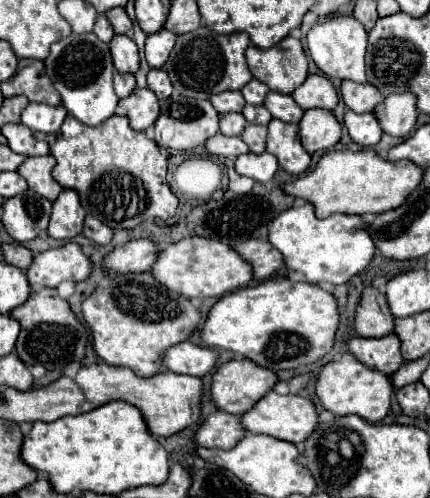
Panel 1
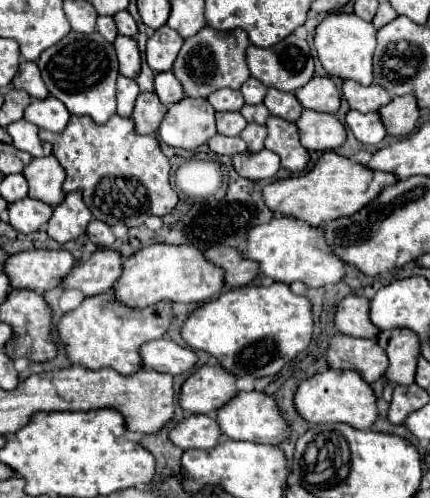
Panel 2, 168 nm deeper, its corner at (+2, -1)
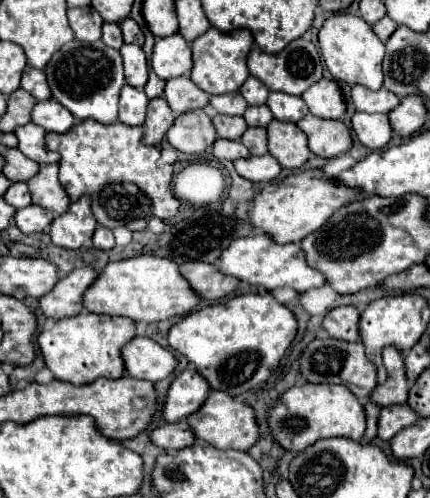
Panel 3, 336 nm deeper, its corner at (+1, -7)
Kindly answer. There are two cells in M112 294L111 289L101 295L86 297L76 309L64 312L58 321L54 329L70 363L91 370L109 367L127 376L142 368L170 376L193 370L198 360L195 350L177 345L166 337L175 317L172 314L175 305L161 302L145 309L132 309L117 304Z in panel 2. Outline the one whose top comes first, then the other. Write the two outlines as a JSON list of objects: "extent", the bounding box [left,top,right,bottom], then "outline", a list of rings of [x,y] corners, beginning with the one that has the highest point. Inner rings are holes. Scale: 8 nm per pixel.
[{"extent":[54,289,175,376],"outline":[[[111,289],[101,295],[86,297],[76,309],[64,312],[54,329],[66,349],[66,357],[70,363],[91,370],[109,367],[128,376],[143,368],[139,359],[139,347],[153,339],[167,336],[175,317],[172,314],[175,305],[161,302],[145,309],[132,309],[117,304],[112,294]]]},{"extent":[139,337,198,376],"outline":[[[165,337],[143,343],[139,347],[139,359],[146,370],[177,376],[191,372],[198,357],[192,348],[177,345]]]}]

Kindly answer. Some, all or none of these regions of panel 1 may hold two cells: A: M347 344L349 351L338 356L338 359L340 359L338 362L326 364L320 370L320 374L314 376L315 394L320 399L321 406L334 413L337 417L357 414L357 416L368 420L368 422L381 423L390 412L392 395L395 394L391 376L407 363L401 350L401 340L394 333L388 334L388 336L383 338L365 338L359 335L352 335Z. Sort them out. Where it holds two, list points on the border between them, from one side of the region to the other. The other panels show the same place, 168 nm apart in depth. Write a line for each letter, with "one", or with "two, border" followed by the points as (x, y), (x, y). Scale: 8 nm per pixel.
A: two, border (349, 350), (365, 365), (379, 369), (390, 377)

